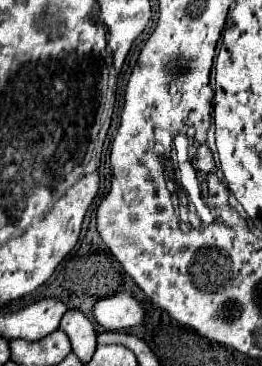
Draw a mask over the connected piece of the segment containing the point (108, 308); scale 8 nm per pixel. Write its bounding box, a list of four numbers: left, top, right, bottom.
[94,294,144,330]

